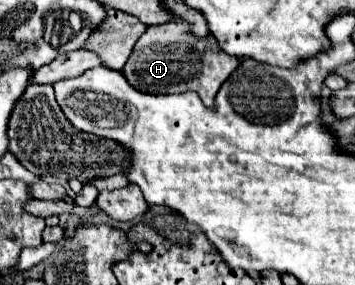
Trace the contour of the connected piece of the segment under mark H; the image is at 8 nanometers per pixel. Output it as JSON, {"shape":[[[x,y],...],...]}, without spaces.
{"shape":[[[169,21],[163,25],[151,25],[135,43],[127,65],[123,67],[125,79],[145,93],[183,93],[195,91],[207,107],[213,107],[213,99],[221,83],[237,69],[241,61],[225,55],[213,35],[199,37],[191,33],[185,21]]]}

